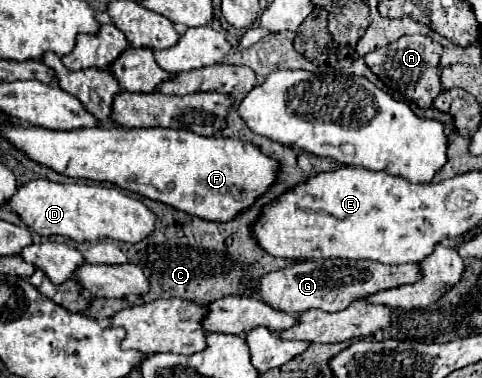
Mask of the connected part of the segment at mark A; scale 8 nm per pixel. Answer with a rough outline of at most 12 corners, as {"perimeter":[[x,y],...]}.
{"perimeter":[[406,35],[366,65],[392,91],[432,107],[442,45]]}

